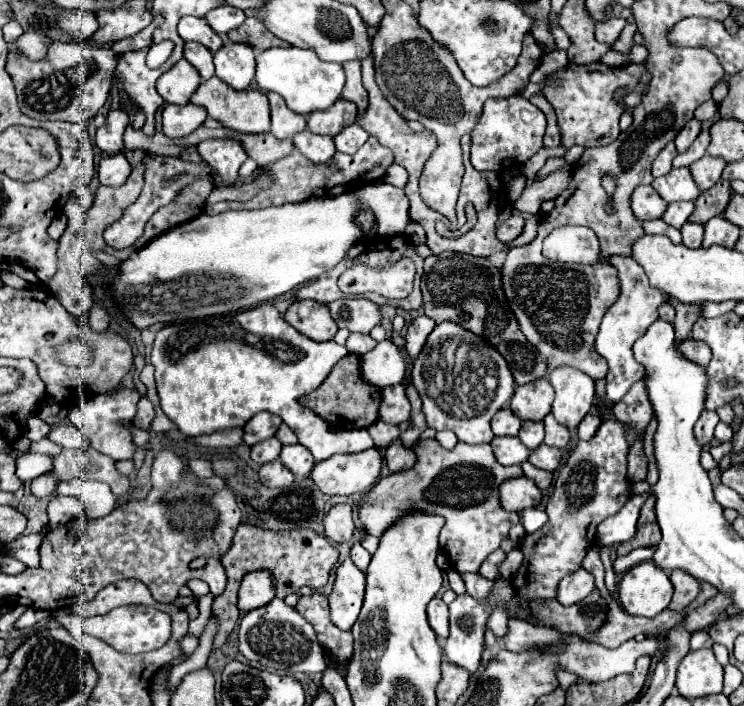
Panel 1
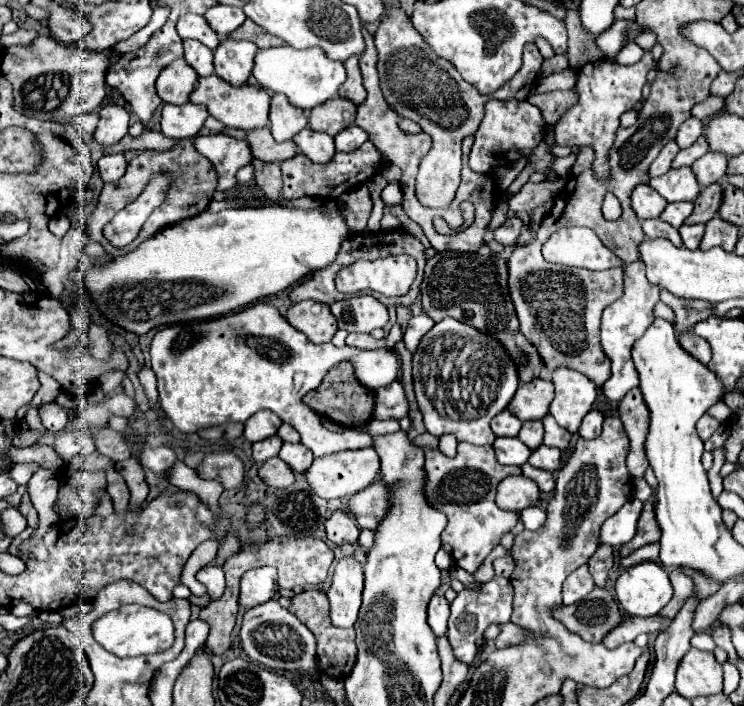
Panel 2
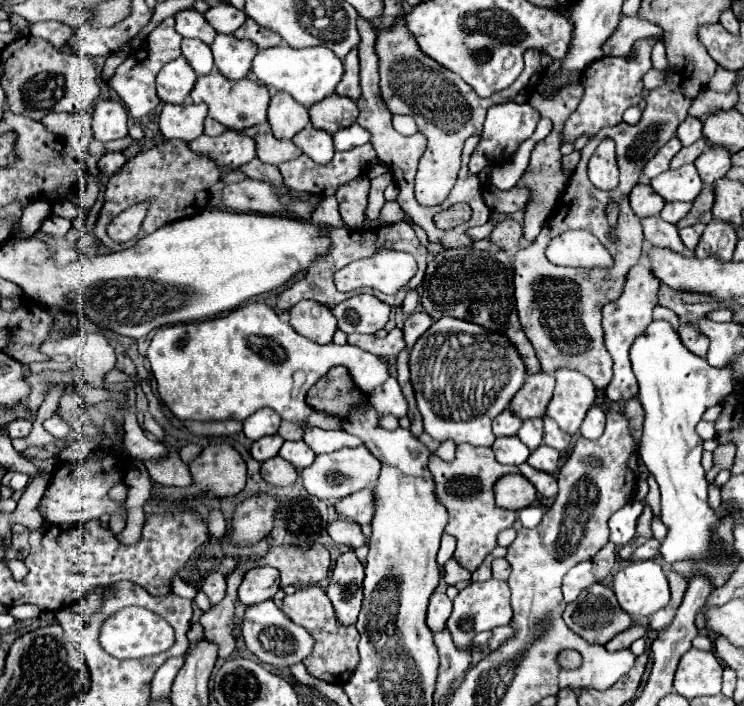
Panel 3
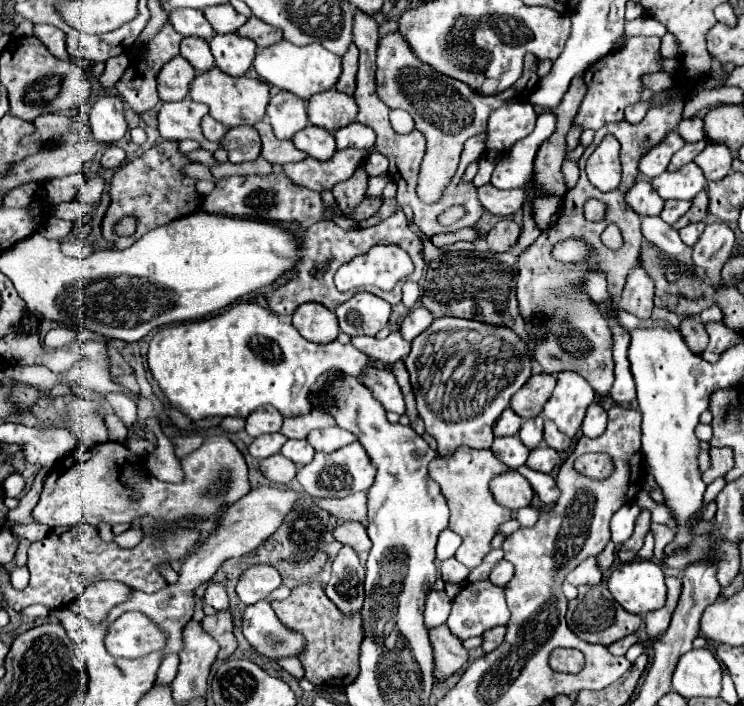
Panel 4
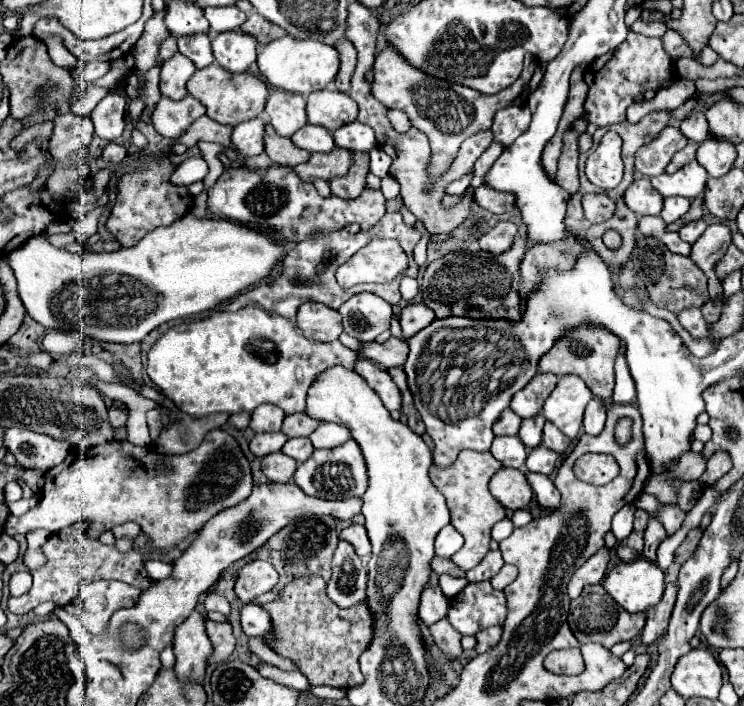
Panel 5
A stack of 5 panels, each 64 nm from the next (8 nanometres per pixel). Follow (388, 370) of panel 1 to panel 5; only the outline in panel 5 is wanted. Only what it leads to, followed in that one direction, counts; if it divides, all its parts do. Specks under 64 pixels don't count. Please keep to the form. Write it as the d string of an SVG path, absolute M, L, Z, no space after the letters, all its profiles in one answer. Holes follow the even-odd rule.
M246 306L238 312L216 312L198 322L186 322L170 328L148 352L146 372L150 380L162 390L162 394L172 400L182 412L190 416L206 416L214 412L252 412L256 406L270 402L280 406L286 414L304 412L306 390L318 372L332 364L344 364L354 368L356 352L334 342L314 342L304 338L286 318L270 316L258 306ZM322 422L314 432L312 432L312 444L314 448L336 448L342 442L350 438L350 432L338 424Z

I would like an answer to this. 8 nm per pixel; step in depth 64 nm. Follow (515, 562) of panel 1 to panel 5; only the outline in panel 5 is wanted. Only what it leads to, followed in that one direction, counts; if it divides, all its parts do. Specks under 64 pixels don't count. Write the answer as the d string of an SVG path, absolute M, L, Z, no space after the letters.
M504 564L504 566L502 566L502 572L498 572L498 574L494 576L492 586L494 586L496 590L504 590L510 582L512 582L512 566L510 566L510 564Z

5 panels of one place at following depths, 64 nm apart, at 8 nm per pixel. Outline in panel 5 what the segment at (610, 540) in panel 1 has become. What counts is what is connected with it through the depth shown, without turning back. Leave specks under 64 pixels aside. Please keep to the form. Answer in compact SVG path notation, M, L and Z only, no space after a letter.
M626 504L624 508L620 508L620 512L616 512L616 516L612 520L612 532L618 540L624 540L632 532L634 512L636 512L634 504Z

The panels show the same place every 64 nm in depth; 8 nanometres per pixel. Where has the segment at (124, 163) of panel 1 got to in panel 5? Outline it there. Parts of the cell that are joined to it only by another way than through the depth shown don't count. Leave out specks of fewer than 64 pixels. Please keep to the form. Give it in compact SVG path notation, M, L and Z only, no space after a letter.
M110 142L110 144L106 144L106 148L102 150L102 160L108 162L108 164L118 164L118 162L124 160L126 154L128 154L128 152L126 152L124 146L120 146L120 144L116 144L116 142Z

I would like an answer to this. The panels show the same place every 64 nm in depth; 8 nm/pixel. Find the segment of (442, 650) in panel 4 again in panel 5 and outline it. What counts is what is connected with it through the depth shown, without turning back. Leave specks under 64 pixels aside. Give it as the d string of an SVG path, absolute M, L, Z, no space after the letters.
M442 618L440 622L436 622L436 624L432 624L430 626L430 632L432 632L432 636L434 636L434 642L450 656L450 658L454 658L454 656L458 656L460 652L462 652L462 646L460 646L460 634L452 628L452 624L446 620L446 618Z

